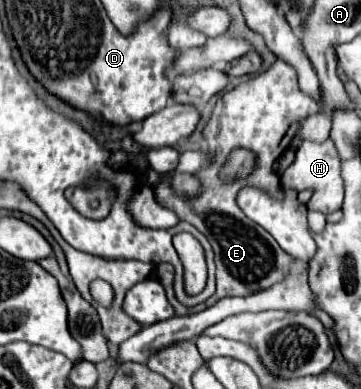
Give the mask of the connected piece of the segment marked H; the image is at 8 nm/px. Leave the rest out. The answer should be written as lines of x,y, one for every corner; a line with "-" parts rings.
328,138
324,142
304,140
296,150
294,162
284,170
280,182
286,188
292,188
296,192
312,190
312,198
308,202
308,208
318,210
322,214
330,214
342,206
342,198
344,198
344,180
340,176
340,170
342,170
342,162
340,162
340,154
338,154
332,138

